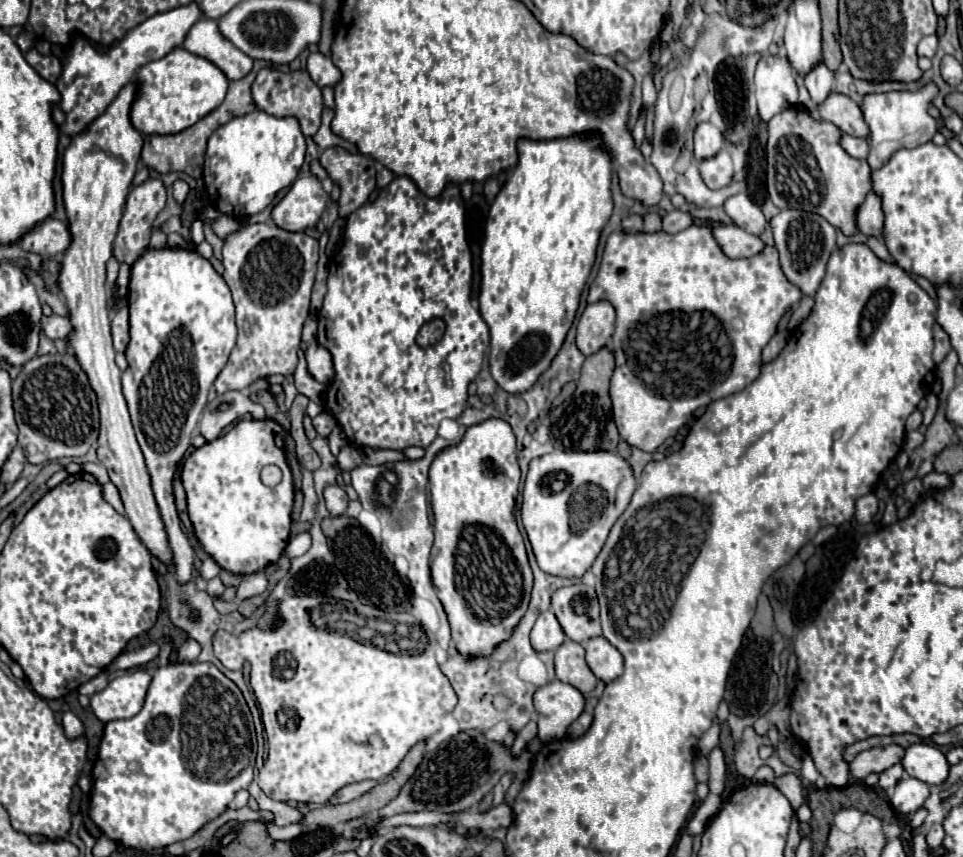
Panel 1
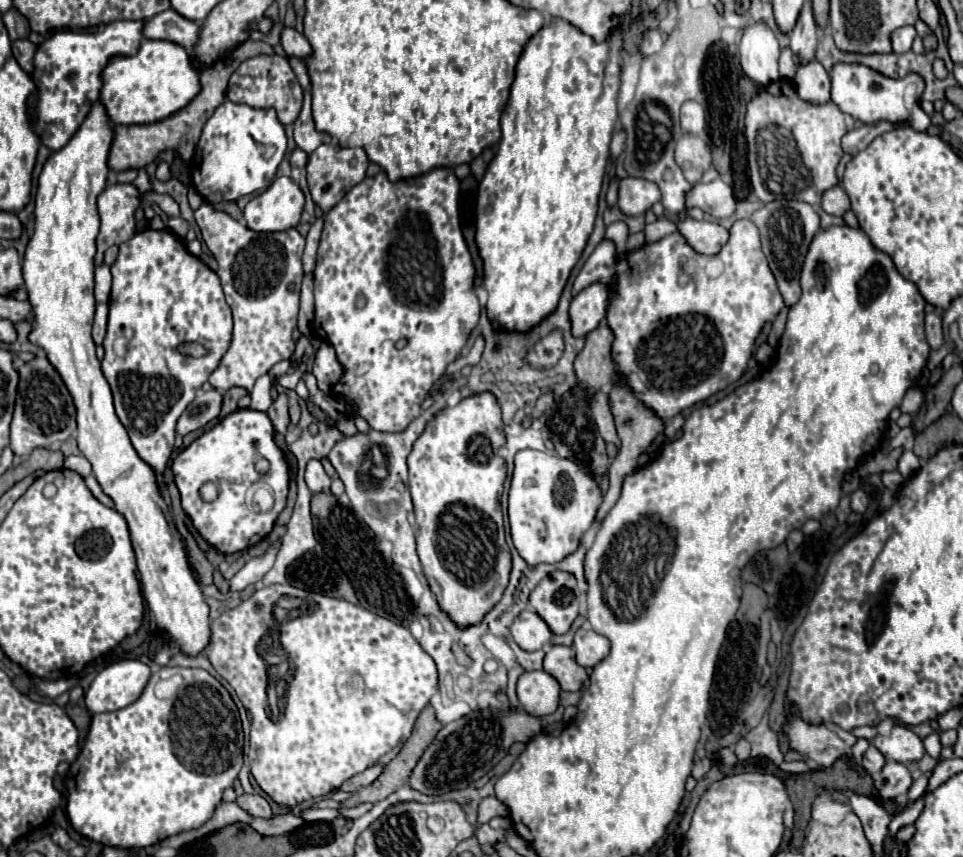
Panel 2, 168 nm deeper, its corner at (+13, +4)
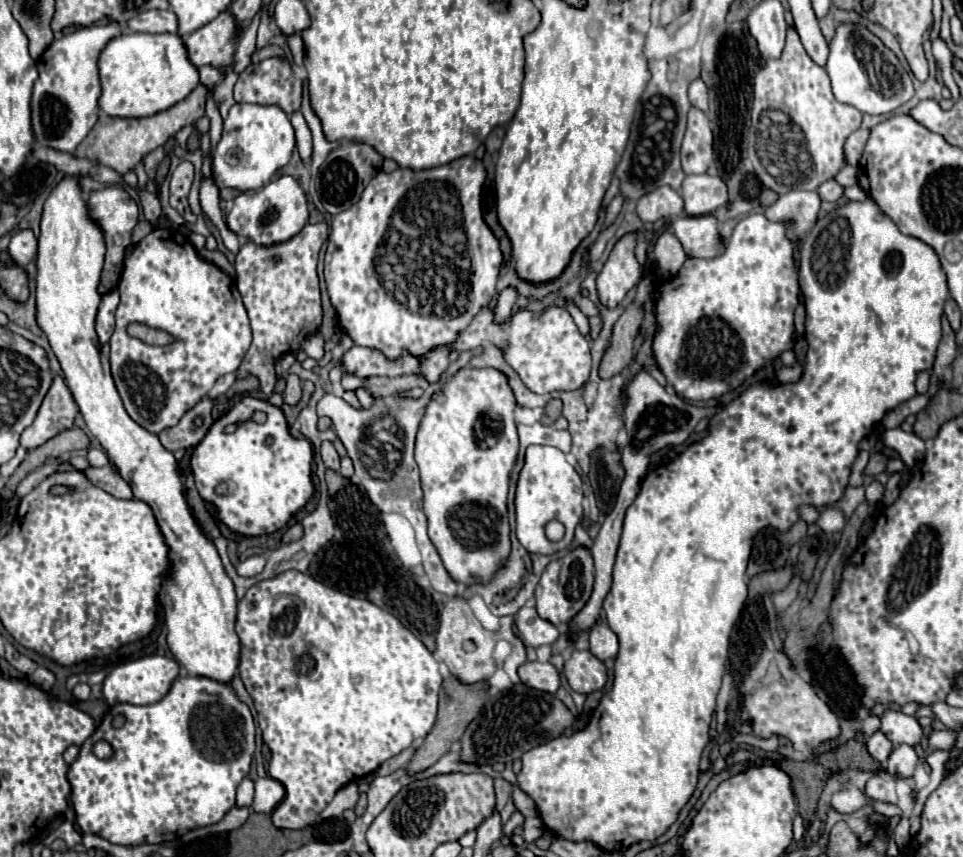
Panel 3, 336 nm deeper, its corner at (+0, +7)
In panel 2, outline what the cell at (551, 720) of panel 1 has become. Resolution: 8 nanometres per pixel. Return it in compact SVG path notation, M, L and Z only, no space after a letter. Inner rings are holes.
M524 671L518 677L516 693L524 711L536 717L554 713L560 703L560 685L546 671Z

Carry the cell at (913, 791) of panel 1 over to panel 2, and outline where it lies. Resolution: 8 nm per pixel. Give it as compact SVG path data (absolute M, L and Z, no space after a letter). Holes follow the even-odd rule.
M888 761L876 775L882 775L882 781L876 781L876 789L884 799L896 799L896 795L906 793L912 785L908 767L898 761Z

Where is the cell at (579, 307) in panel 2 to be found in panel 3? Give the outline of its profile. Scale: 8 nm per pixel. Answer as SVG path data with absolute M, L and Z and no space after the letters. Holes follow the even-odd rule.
M625 234L613 248L609 260L605 262L603 270L597 276L597 294L599 302L613 310L621 304L625 294L639 284L641 280L641 266L633 254L635 236Z

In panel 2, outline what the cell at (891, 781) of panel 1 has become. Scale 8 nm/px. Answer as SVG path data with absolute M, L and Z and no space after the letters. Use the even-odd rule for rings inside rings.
M870 745L868 749L866 749L866 753L864 753L864 757L862 757L862 765L864 765L864 769L868 771L868 773L876 773L876 771L880 771L880 767L884 767L884 755L880 755L880 751L874 747L874 745Z

